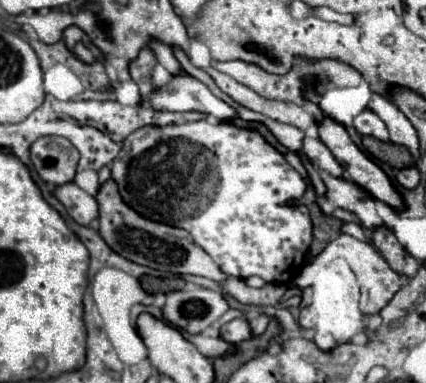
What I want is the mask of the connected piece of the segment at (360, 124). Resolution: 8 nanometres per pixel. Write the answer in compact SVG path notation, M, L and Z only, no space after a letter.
M369 108L354 118L353 126L363 136L375 136L377 140L383 140L383 142L389 140L389 132L387 132L385 122Z

